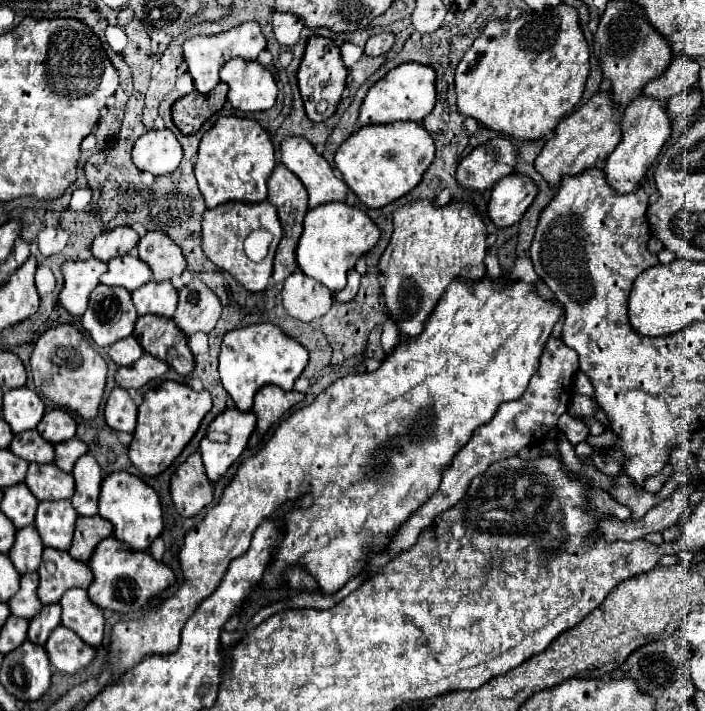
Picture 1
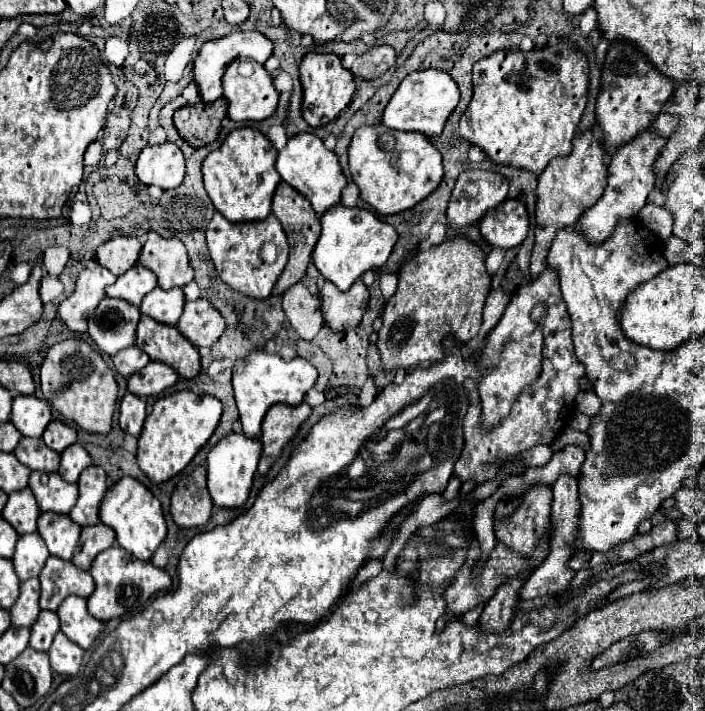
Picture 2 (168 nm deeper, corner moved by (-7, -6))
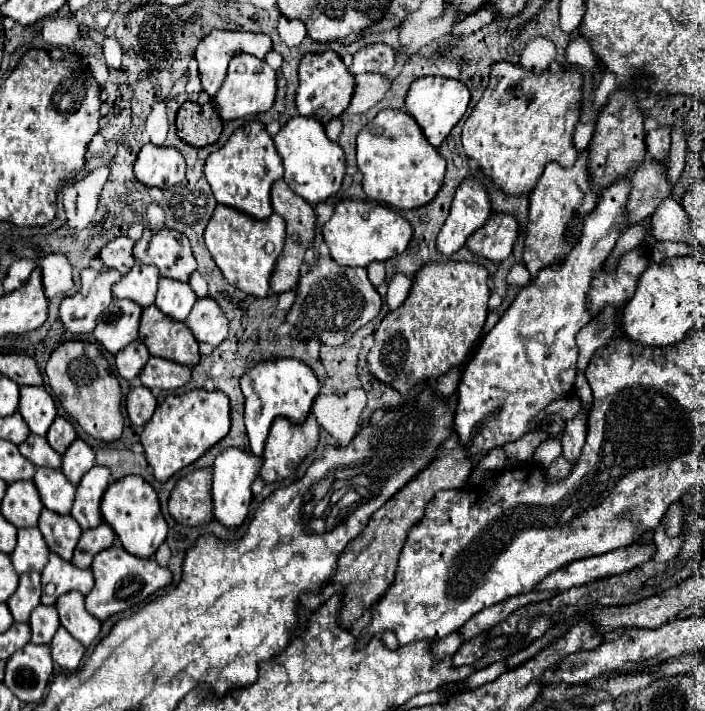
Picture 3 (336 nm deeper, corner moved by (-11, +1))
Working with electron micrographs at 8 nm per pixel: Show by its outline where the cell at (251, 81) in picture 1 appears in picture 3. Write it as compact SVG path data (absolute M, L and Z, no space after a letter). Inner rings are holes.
M238 54L230 60L228 76L220 92L214 96L214 104L222 120L234 120L250 114L268 112L274 104L274 98L276 98L276 72L264 60L252 54Z

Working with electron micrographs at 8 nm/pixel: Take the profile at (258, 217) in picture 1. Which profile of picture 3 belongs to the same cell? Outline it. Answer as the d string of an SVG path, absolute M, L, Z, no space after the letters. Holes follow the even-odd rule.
M218 204L214 216L206 226L204 238L206 248L210 250L214 262L218 264L220 272L232 286L248 294L260 294L262 298L268 294L272 270L284 250L284 238L286 238L284 218L272 214L266 220L256 220L244 212L238 212L236 208Z

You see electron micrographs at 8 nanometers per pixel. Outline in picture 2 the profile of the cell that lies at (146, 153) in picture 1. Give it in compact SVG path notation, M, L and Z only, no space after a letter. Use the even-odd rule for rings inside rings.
M174 143L148 145L136 161L136 177L144 185L176 189L184 179L184 155Z

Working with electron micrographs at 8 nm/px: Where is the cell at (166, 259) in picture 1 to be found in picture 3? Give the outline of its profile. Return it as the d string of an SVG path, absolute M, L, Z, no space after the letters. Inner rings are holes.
M162 228L144 230L142 238L134 246L134 258L140 264L154 264L160 276L168 276L180 282L188 282L190 274L196 270L196 260L190 250L190 242L184 234Z

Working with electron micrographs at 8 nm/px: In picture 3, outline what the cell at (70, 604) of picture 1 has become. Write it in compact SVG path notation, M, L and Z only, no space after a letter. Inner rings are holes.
M66 592L56 602L62 626L84 646L90 646L100 634L100 620L92 616L84 606L84 594Z

